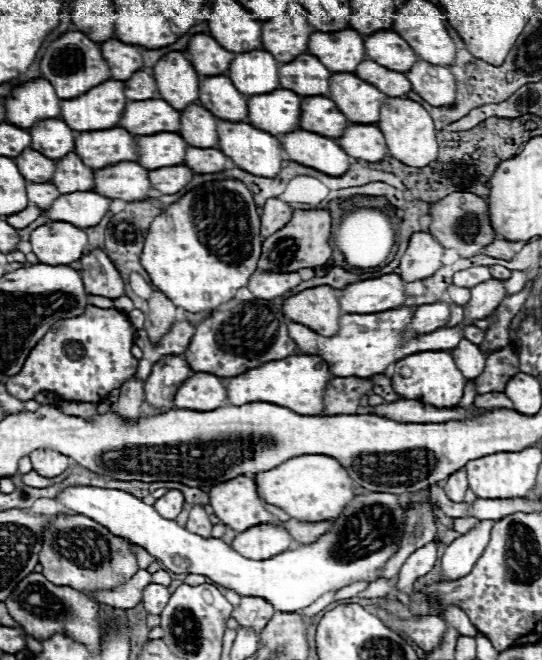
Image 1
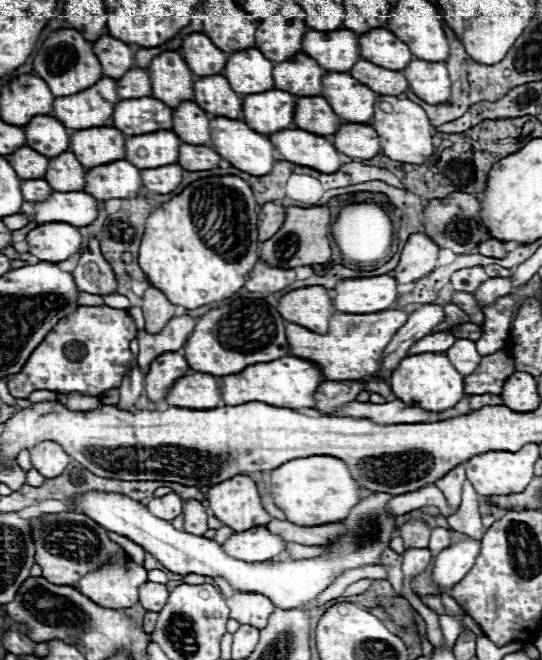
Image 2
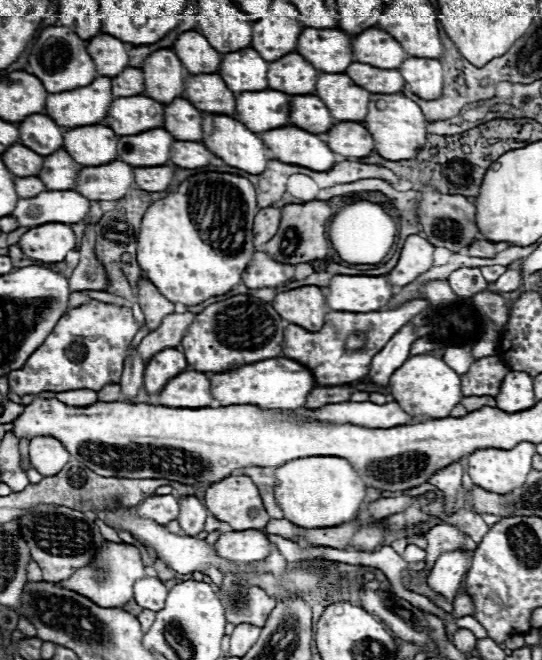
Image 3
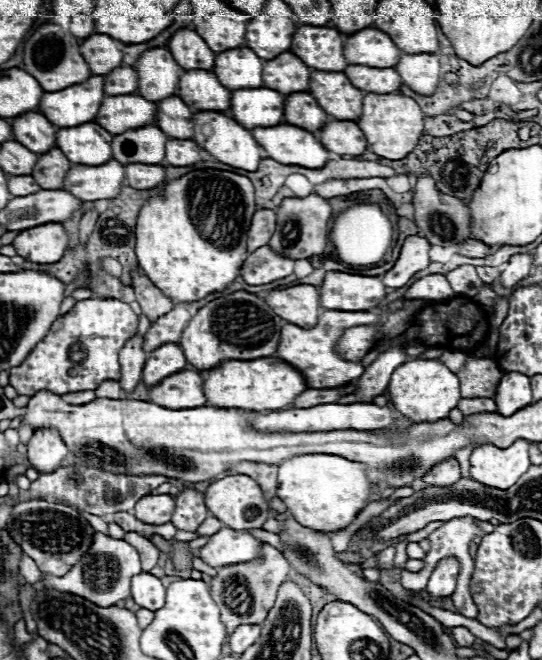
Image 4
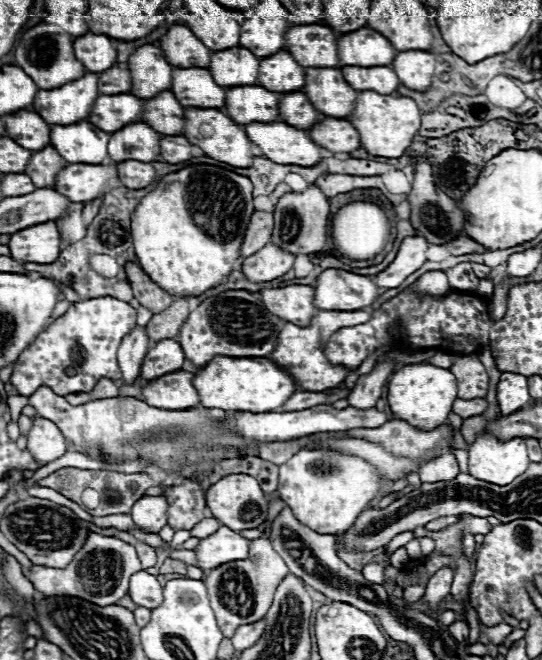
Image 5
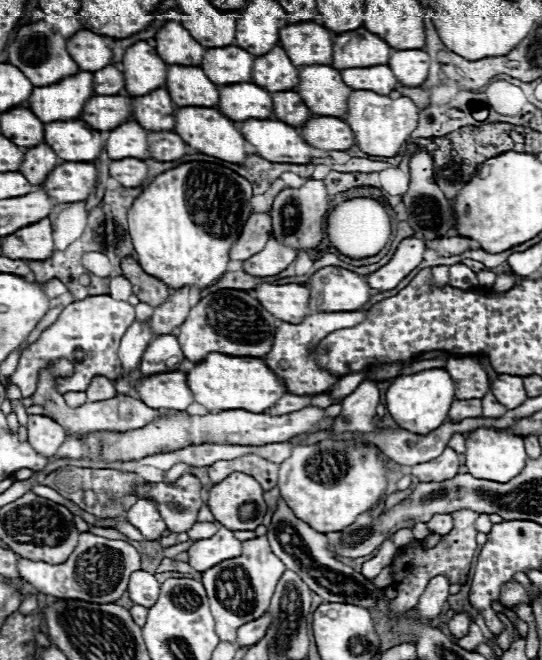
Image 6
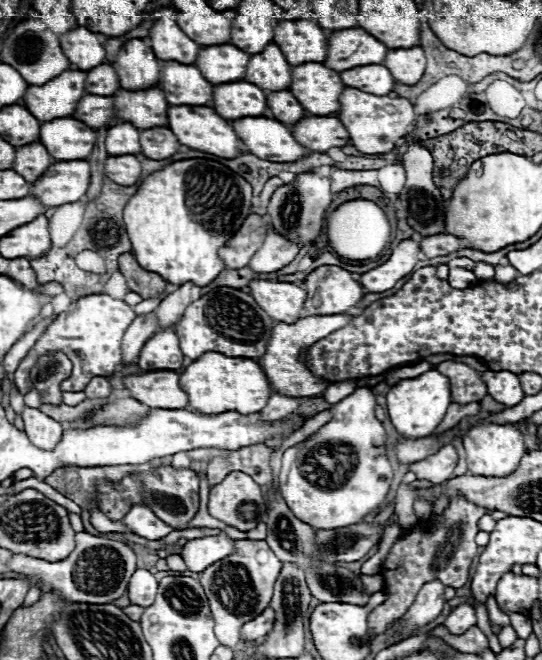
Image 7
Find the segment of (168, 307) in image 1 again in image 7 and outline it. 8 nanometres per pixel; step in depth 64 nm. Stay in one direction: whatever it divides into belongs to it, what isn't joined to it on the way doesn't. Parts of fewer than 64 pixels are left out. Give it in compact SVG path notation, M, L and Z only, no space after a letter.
M132 252L120 254L120 258L118 258L118 268L120 268L120 272L126 276L128 288L134 290L134 292L138 292L138 294L144 296L144 298L158 296L160 292L166 290L166 282L162 280L162 276L144 270L144 268L136 262L136 258L134 258Z

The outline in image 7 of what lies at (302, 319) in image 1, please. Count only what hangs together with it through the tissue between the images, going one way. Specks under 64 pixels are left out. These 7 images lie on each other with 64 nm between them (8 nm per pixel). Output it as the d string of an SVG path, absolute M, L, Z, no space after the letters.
M252 280L250 292L256 304L260 304L268 316L280 322L296 322L306 300L306 290L292 282Z

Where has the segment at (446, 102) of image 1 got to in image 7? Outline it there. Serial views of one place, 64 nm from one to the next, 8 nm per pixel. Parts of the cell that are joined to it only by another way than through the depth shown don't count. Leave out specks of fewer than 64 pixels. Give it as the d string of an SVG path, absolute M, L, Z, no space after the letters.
M420 46L414 48L394 48L388 50L384 62L382 62L394 76L396 82L414 86L426 68L426 58Z

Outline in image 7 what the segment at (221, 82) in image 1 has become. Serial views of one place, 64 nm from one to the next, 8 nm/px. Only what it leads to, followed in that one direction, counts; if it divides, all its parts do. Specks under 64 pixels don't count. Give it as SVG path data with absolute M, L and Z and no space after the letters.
M174 60L162 62L158 86L172 106L212 102L212 84L206 82L200 70L192 64L180 64Z

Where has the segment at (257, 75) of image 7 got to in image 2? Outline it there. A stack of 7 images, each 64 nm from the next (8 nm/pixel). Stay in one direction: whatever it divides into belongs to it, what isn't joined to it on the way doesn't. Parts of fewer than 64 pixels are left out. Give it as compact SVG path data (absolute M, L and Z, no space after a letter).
M294 54L288 60L274 64L272 70L274 88L292 92L294 96L318 96L322 92L324 74L326 70L306 54Z

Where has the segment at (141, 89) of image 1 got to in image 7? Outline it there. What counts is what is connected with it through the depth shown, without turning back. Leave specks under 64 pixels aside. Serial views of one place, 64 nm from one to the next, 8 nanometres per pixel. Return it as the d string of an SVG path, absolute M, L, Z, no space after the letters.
M100 64L100 68L92 68L92 72L86 72L86 76L88 84L84 84L84 88L88 88L88 94L112 96L120 88L118 76L110 64Z

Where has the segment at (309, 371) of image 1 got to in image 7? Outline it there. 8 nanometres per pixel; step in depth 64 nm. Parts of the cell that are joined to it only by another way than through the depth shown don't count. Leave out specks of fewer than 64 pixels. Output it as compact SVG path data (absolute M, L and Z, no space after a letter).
M206 352L180 374L180 388L188 394L188 404L200 414L224 414L240 412L254 414L264 408L274 394L262 368L252 358L230 358L220 352Z

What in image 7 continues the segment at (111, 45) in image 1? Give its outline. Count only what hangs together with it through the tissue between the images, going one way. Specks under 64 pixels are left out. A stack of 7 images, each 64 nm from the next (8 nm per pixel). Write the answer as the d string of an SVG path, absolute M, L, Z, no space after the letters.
M74 28L66 34L60 34L60 46L64 56L78 70L90 70L104 62L104 48L94 32L86 28Z

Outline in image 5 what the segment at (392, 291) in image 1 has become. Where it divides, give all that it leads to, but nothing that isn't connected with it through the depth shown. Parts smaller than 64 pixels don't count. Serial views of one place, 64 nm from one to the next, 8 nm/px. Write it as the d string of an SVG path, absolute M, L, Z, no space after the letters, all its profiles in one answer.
M328 268L316 278L314 306L318 310L362 310L380 294L370 276Z

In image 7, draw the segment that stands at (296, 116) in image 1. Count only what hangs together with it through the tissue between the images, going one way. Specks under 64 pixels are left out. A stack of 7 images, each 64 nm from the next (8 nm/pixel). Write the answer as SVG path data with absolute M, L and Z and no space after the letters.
M244 80L216 84L212 94L212 108L226 120L236 120L236 116L262 116L266 110L264 90Z

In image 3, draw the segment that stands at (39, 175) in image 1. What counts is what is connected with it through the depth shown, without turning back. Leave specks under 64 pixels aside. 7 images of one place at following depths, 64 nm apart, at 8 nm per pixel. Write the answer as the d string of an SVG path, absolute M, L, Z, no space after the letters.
M12 144L12 148L8 148L8 152L2 154L2 162L14 176L24 178L24 176L38 174L38 170L42 168L44 156L32 152L30 148L26 148L22 144Z

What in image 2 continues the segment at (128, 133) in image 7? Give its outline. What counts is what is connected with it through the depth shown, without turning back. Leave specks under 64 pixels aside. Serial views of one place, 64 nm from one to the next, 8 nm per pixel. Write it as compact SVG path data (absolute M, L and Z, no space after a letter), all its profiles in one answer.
M150 132L144 136L128 136L124 142L124 152L130 164L136 168L158 168L168 166L178 160L178 146L182 142L174 132Z

